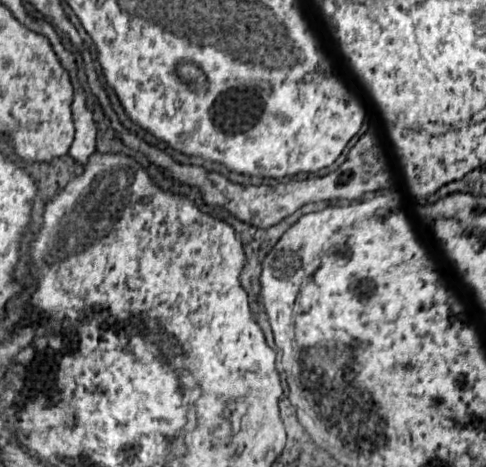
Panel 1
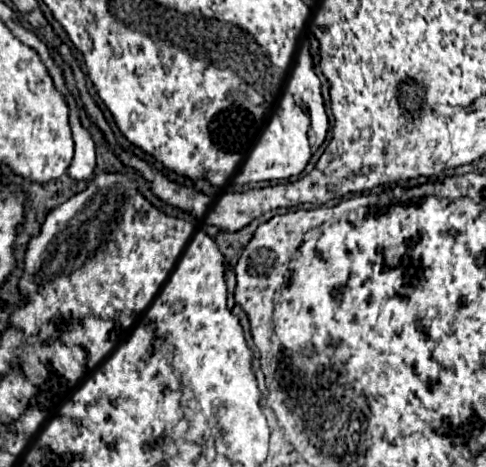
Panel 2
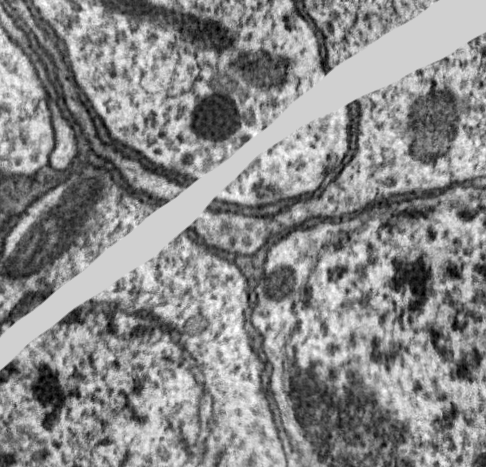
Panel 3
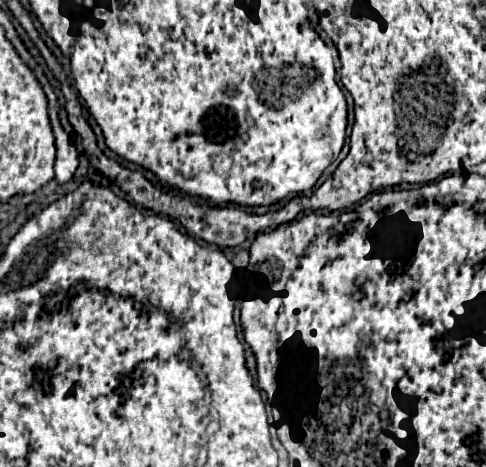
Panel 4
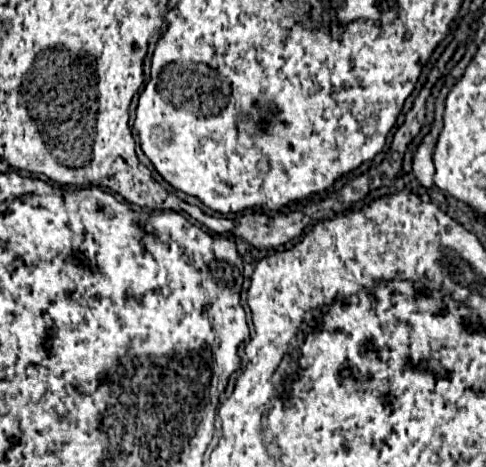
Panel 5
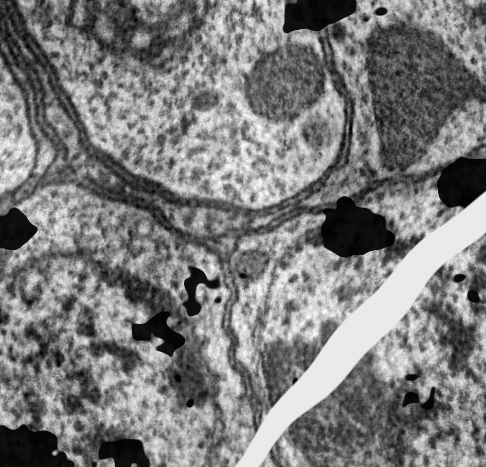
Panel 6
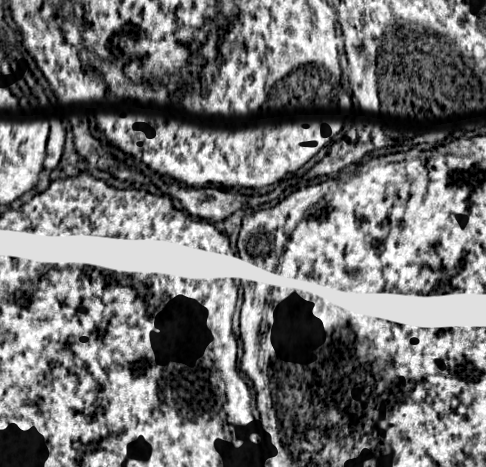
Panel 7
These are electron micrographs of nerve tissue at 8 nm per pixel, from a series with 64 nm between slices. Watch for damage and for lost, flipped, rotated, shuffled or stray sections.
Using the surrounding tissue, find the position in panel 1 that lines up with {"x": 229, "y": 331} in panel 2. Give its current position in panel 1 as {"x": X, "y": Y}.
{"x": 249, "y": 332}

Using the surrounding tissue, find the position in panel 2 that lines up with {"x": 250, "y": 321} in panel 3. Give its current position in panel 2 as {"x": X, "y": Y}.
{"x": 230, "y": 301}

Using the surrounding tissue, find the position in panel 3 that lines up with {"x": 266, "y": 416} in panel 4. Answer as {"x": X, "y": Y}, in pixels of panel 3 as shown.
{"x": 274, "y": 426}

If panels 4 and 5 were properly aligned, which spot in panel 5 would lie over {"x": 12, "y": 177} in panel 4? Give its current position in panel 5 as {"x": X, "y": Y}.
{"x": 473, "y": 177}

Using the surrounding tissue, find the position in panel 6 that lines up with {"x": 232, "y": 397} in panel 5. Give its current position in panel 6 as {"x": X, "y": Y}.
{"x": 246, "y": 390}

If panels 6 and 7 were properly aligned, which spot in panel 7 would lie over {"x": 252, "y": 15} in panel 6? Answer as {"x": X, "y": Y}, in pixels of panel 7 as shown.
{"x": 265, "y": 28}

